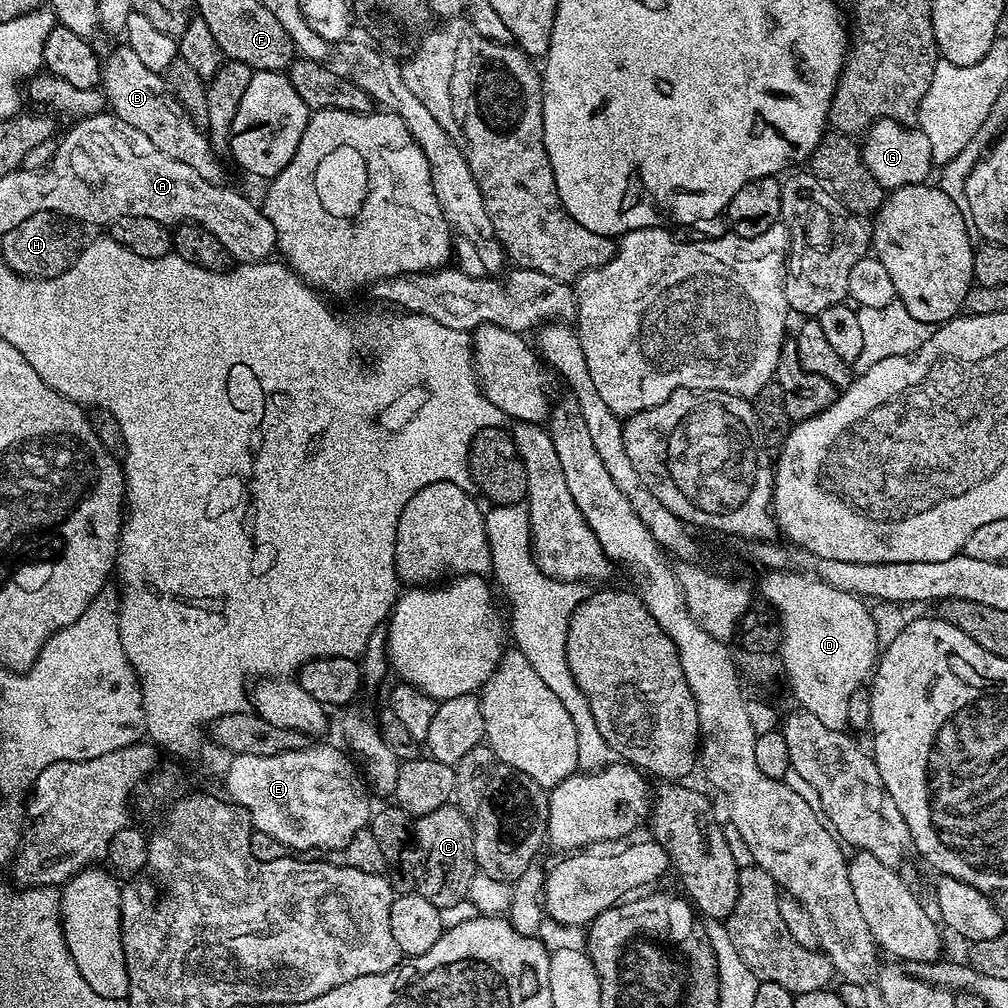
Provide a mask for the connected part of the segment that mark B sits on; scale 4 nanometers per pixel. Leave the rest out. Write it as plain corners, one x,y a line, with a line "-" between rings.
120,46
109,54
108,60
102,64
102,91
111,115
122,118
134,130
142,130
162,154
170,154
170,158
178,158
178,162
186,162
186,166
194,166
206,182
224,184
224,168
220,165
221,157
212,151
212,143
208,140
207,131
195,124
186,114
186,110
172,95
165,77
154,70
146,70
146,65
126,46

